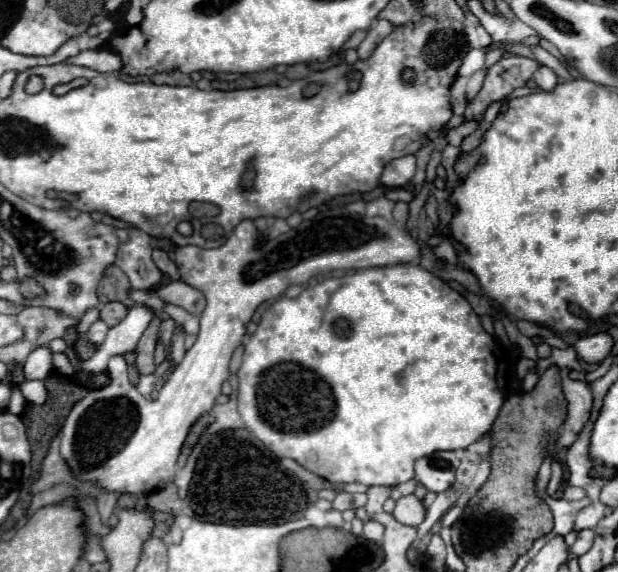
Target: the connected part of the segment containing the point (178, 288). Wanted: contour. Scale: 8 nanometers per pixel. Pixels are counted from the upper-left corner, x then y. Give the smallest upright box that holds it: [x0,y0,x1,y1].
[157,282,205,314]

